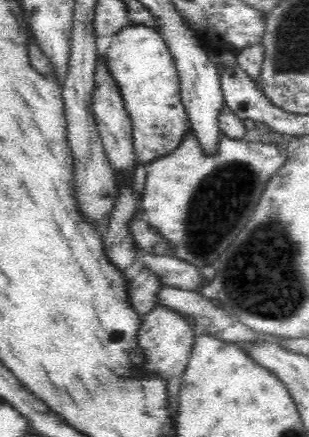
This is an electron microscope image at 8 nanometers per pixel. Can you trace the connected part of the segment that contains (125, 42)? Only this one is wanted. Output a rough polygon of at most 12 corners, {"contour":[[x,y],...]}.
{"contour":[[129,23],[105,42],[136,163],[171,154],[191,122],[163,35]]}

